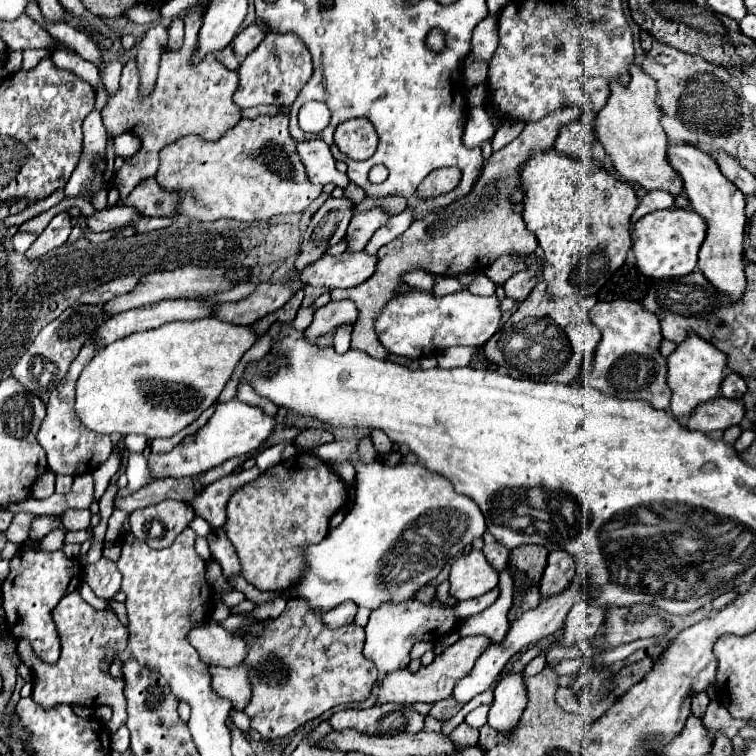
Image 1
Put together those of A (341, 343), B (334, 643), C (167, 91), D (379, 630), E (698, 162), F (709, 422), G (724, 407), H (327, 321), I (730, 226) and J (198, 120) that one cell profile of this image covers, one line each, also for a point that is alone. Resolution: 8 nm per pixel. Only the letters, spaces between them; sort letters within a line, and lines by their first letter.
A
B
C J
D
E I
F G
H

